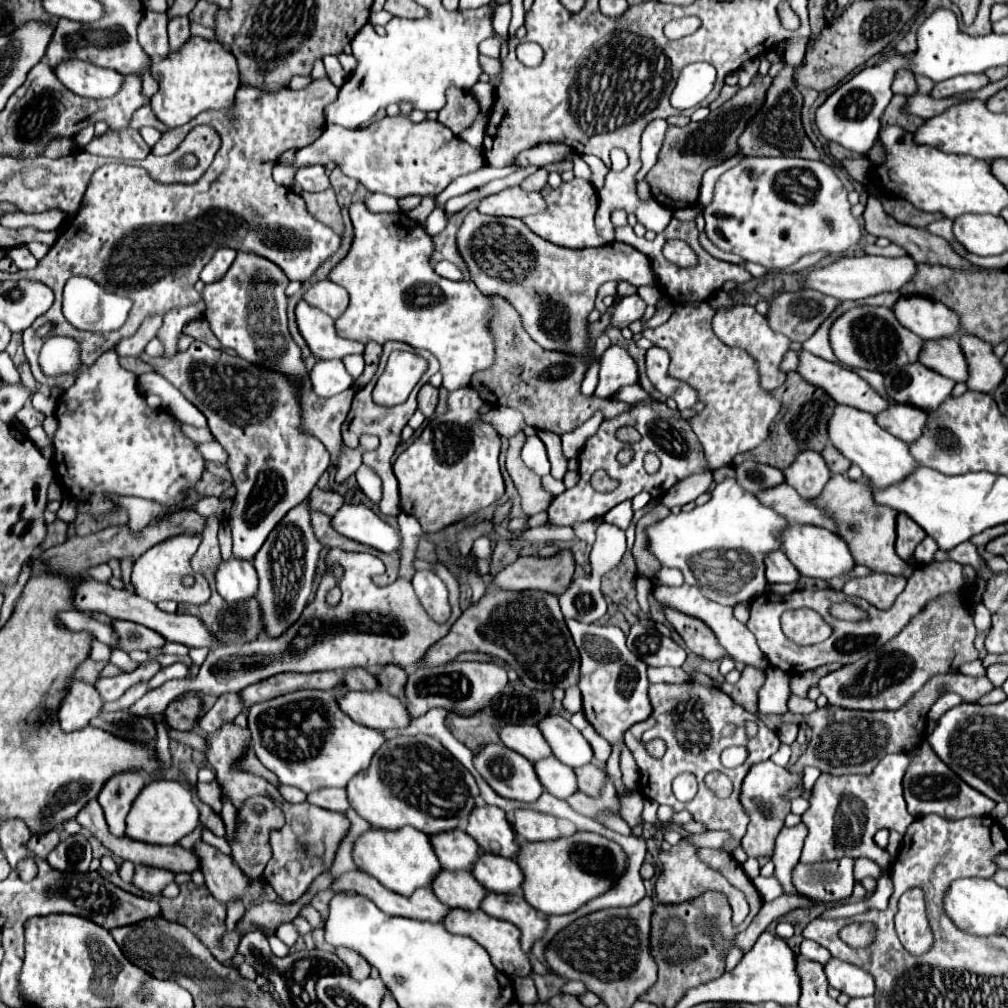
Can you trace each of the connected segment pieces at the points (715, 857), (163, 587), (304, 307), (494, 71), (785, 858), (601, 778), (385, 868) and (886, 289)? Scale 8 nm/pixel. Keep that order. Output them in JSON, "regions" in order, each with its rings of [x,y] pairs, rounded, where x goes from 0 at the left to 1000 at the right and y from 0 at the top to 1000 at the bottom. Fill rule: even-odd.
{"regions":[[[[693,842],[693,852],[697,852],[703,860],[713,862],[727,880],[731,880],[739,886],[741,896],[745,896],[745,904],[741,910],[749,910],[753,906],[753,902],[757,898],[753,884],[749,882],[745,872],[739,868],[735,858],[721,844],[717,844],[717,842]]],[[[174,531],[168,533],[156,541],[152,541],[148,547],[144,547],[132,561],[132,568],[130,568],[130,578],[134,582],[134,588],[150,598],[158,598],[158,596],[176,596],[176,598],[203,598],[207,594],[207,578],[201,570],[193,568],[189,564],[189,553],[193,551],[195,543],[199,539],[197,531]],[[182,570],[189,570],[193,572],[193,580],[189,584],[182,584],[180,574]]],[[[297,299],[295,307],[295,322],[299,332],[303,334],[309,350],[316,356],[340,356],[348,350],[360,350],[360,340],[344,338],[332,328],[332,318],[320,309]]],[[[477,55],[475,61],[477,61],[479,70],[487,76],[485,82],[491,86],[491,84],[493,84],[493,76],[495,76],[495,66],[497,66],[497,64],[495,64],[495,59],[487,59],[487,57],[479,57],[479,55]]],[[[793,816],[789,820],[775,822],[769,832],[767,854],[769,854],[769,862],[771,862],[771,872],[775,874],[779,884],[783,884],[783,858],[791,858],[791,854],[795,850],[795,840],[797,840],[799,828],[801,828],[801,820],[797,816]]],[[[586,757],[586,759],[582,759],[582,761],[570,763],[570,767],[572,767],[574,785],[578,785],[580,789],[584,789],[584,791],[588,791],[588,793],[596,791],[596,783],[598,783],[598,779],[600,779],[602,769],[598,767],[598,763],[596,763],[594,759]]],[[[400,820],[398,824],[364,824],[352,834],[350,852],[358,864],[370,868],[384,882],[394,884],[398,888],[408,888],[416,880],[428,880],[428,876],[438,864],[436,852],[428,840],[426,830],[418,824],[412,824],[412,820]]],[[[854,253],[854,255],[838,255],[820,265],[809,267],[803,271],[799,285],[811,287],[818,293],[824,293],[832,299],[852,299],[858,295],[866,295],[872,291],[886,291],[892,289],[898,281],[902,281],[910,271],[910,261],[898,255],[874,255],[874,253]]]]}

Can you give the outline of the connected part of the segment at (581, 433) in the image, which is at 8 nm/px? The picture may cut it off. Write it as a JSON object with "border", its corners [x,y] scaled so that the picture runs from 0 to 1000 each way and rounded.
{"border":[[[596,410],[588,412],[582,420],[578,420],[576,424],[572,424],[570,428],[563,430],[563,432],[557,432],[557,438],[559,438],[559,451],[563,455],[568,455],[574,451],[574,447],[578,445],[578,439],[580,436],[584,436],[584,432],[590,432],[590,428],[594,426],[596,422]]]}

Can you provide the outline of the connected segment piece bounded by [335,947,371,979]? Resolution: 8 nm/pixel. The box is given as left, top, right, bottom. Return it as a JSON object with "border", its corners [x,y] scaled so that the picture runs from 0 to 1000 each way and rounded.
{"border":[[[336,939],[332,945],[346,957],[348,969],[352,969],[352,971],[362,971],[362,969],[366,969],[368,957],[366,957],[354,943],[348,943],[348,941],[344,941],[344,939]]]}

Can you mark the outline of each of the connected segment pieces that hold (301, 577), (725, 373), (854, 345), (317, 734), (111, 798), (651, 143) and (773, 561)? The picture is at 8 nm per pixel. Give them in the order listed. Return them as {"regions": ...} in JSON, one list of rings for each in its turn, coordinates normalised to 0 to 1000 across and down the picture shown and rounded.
{"regions":[[[[303,495],[275,519],[275,523],[267,529],[265,537],[253,551],[251,563],[257,570],[255,596],[261,612],[261,626],[267,632],[281,630],[281,626],[285,626],[285,622],[289,622],[289,618],[297,614],[311,586],[311,574],[313,574],[318,545],[320,541],[313,535],[309,523],[307,495]]],[[[678,301],[670,305],[670,311],[662,320],[652,326],[640,326],[638,334],[648,338],[652,344],[658,344],[666,352],[664,372],[678,380],[684,380],[693,388],[693,396],[699,398],[699,406],[684,416],[688,428],[691,430],[703,461],[709,465],[725,461],[731,449],[739,449],[755,441],[761,432],[767,416],[773,412],[777,400],[755,384],[753,364],[735,348],[735,344],[719,342],[705,324],[709,309],[703,301]]],[[[848,305],[834,313],[824,322],[824,344],[834,360],[848,366],[864,366],[872,370],[882,370],[888,364],[898,364],[912,358],[916,346],[916,336],[896,324],[884,307],[880,305]]],[[[293,686],[273,691],[263,697],[255,697],[247,705],[247,725],[251,731],[251,743],[257,755],[271,765],[281,779],[295,781],[305,789],[320,781],[344,781],[344,777],[362,765],[372,745],[382,737],[378,725],[358,721],[342,709],[328,686]]],[[[132,763],[112,769],[98,787],[98,799],[104,805],[104,814],[108,818],[108,824],[114,830],[124,828],[124,811],[136,793],[138,785],[144,781],[146,771],[144,765]]],[[[650,118],[638,130],[638,136],[636,136],[636,160],[638,160],[638,166],[632,172],[634,174],[632,180],[636,180],[644,172],[644,168],[652,162],[652,154],[654,154],[654,150],[658,146],[662,128],[664,128],[664,122],[660,118]]],[[[767,547],[759,553],[759,570],[761,570],[761,578],[789,578],[795,570],[793,566],[789,566],[789,561],[783,559],[781,551],[777,551],[775,547]]]]}

